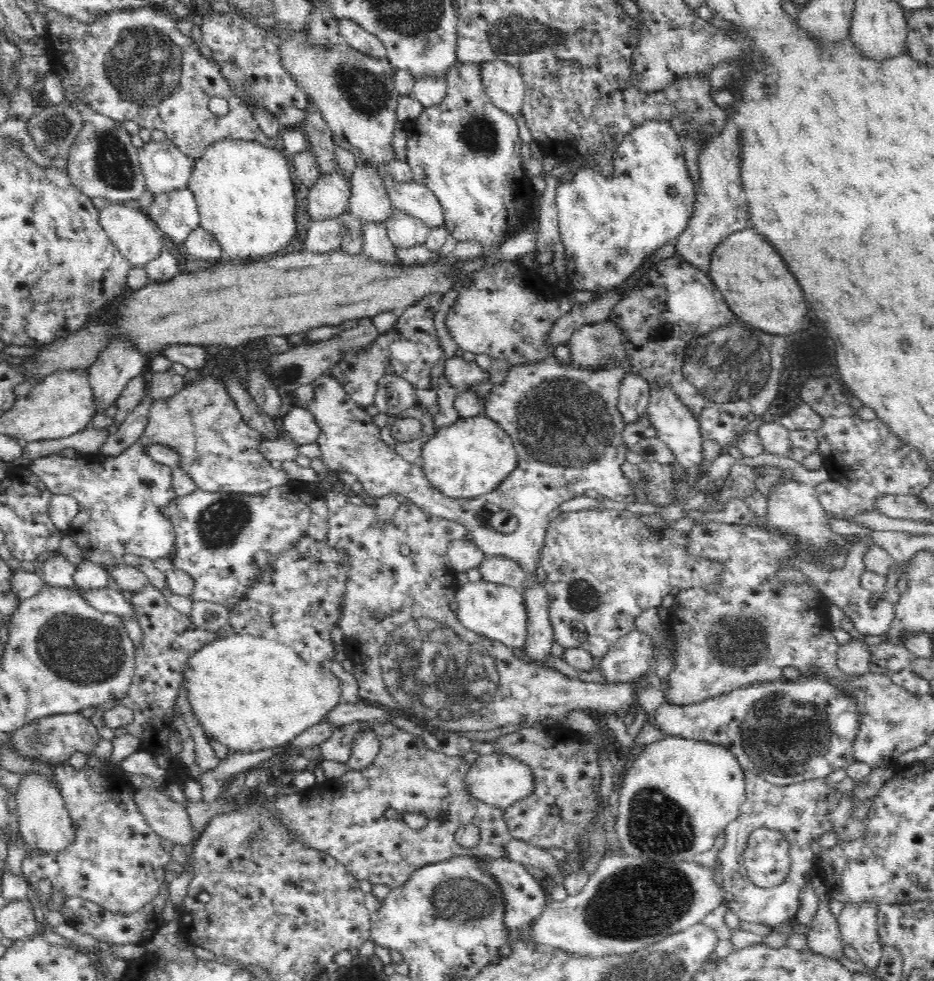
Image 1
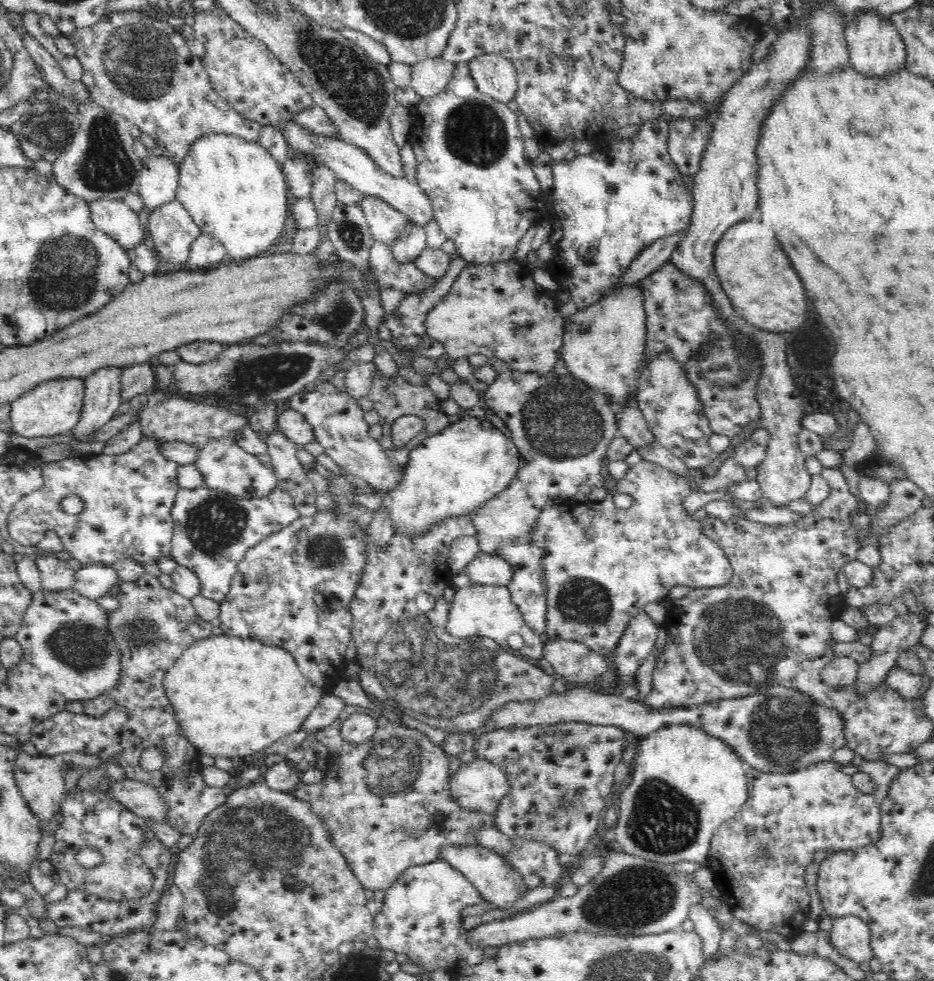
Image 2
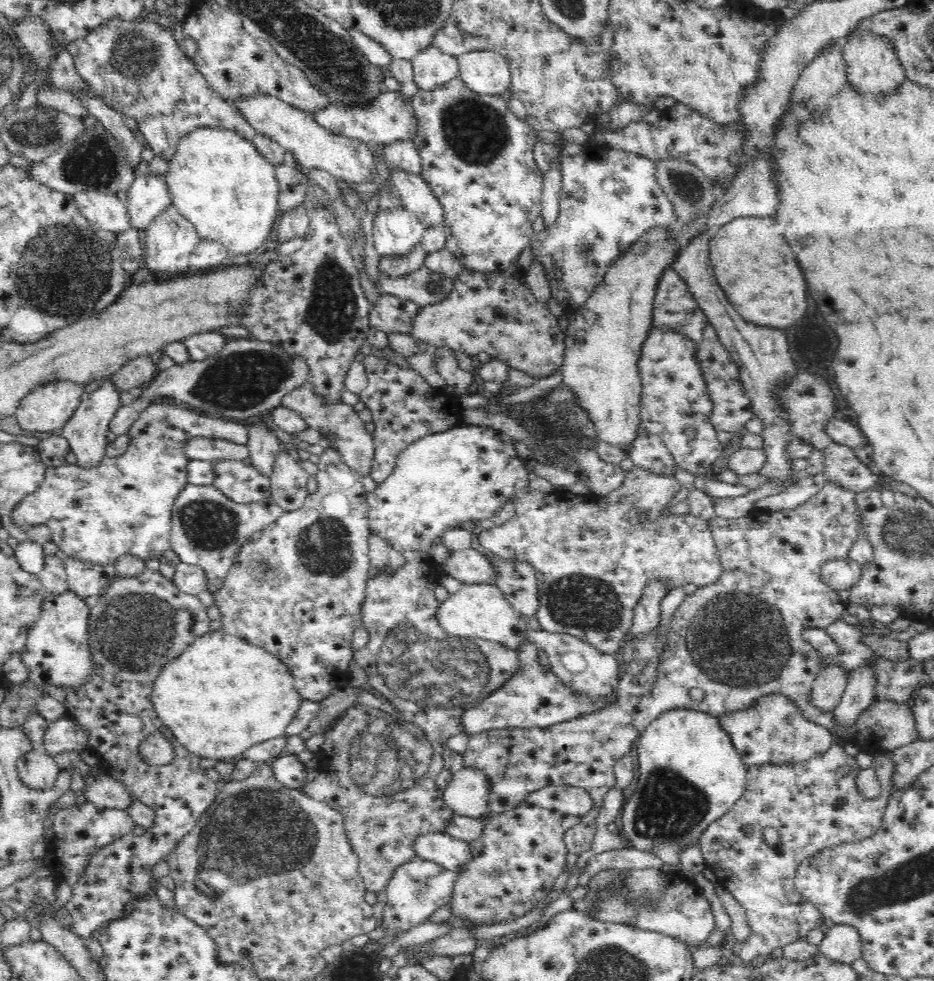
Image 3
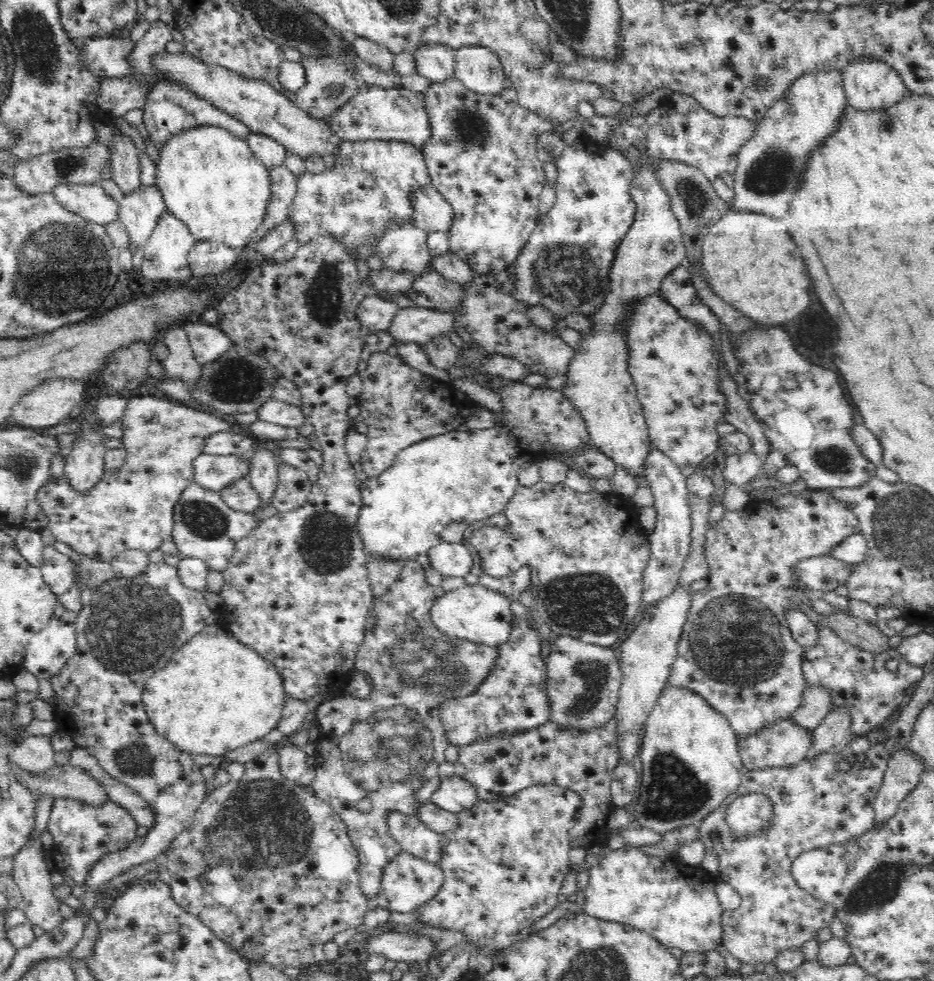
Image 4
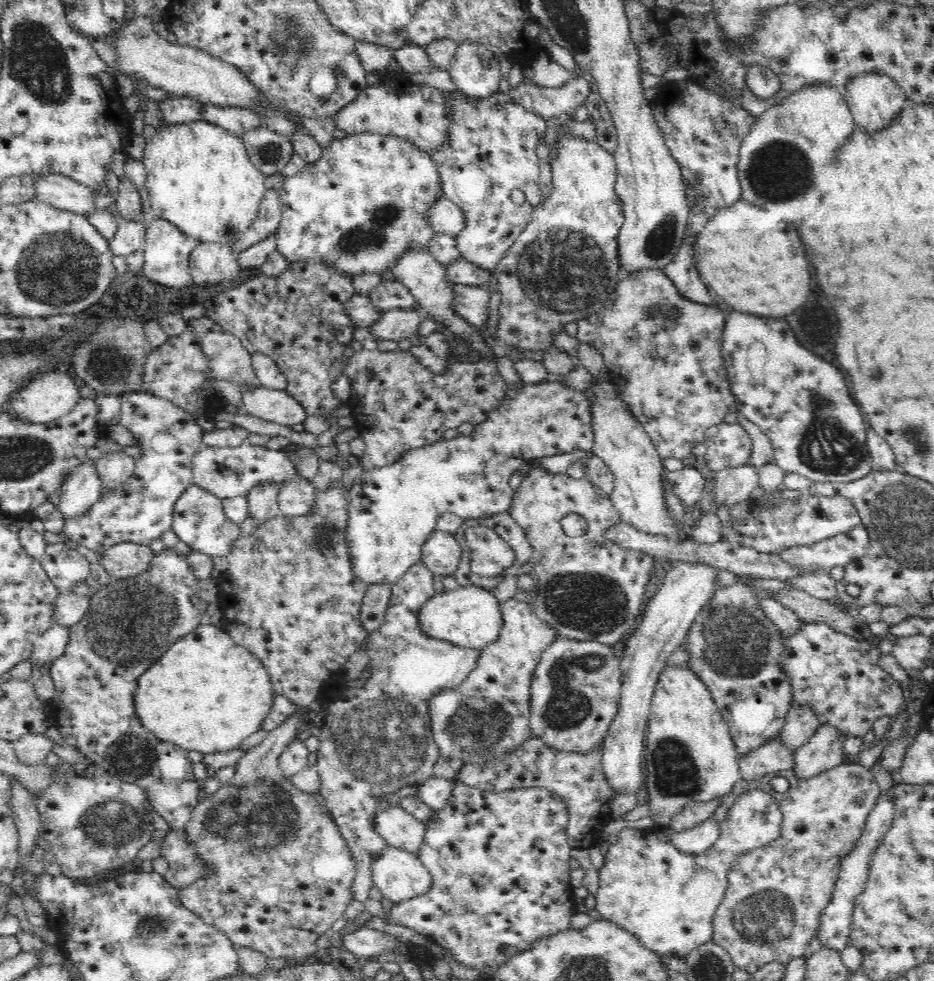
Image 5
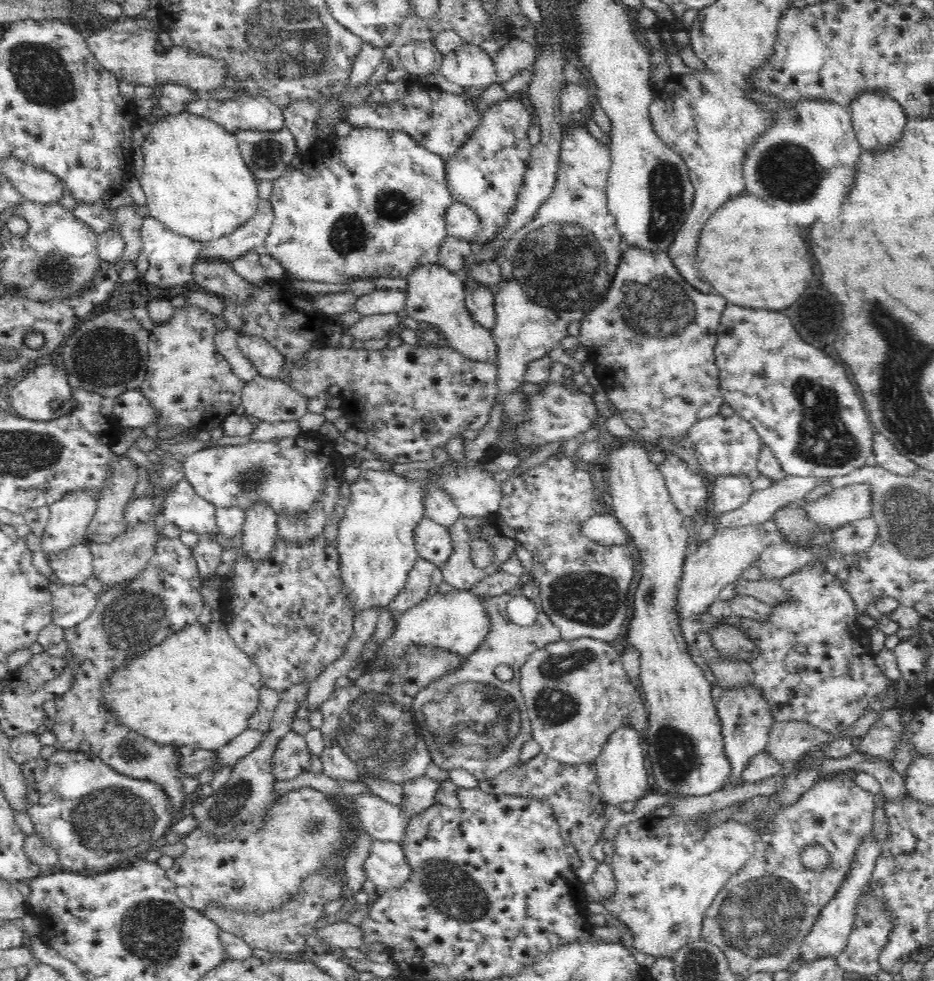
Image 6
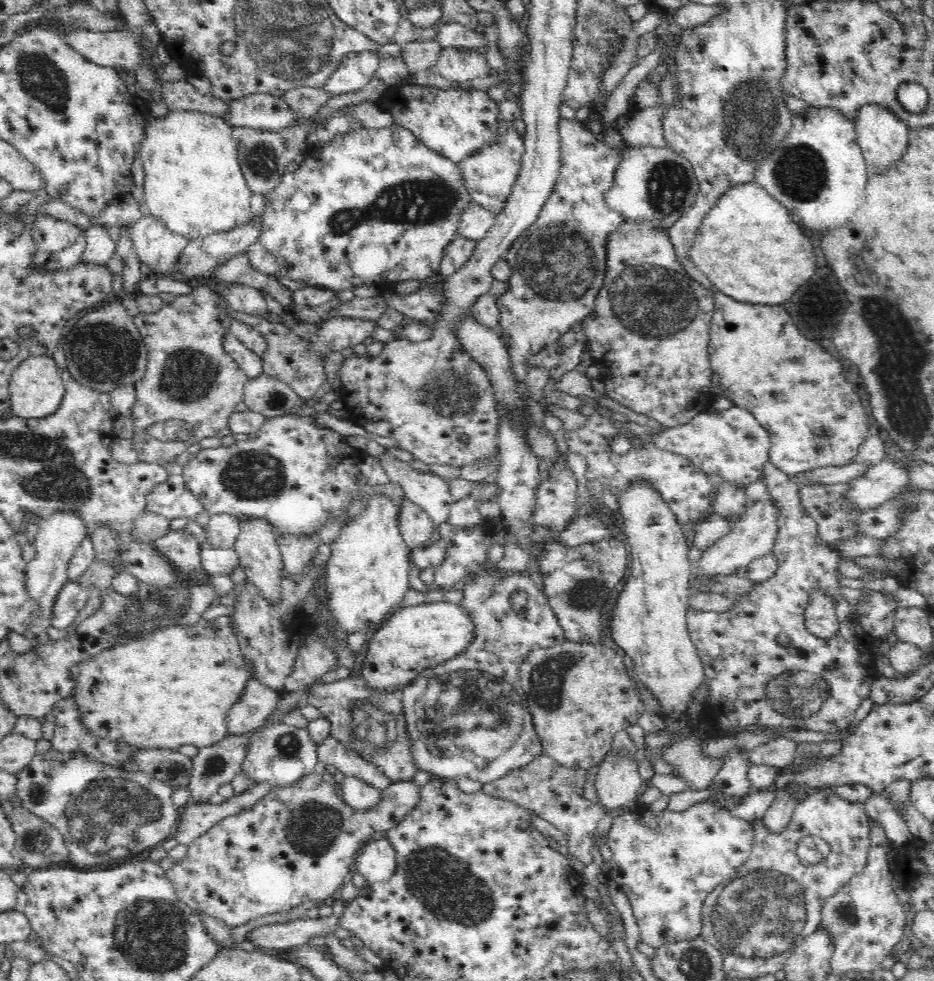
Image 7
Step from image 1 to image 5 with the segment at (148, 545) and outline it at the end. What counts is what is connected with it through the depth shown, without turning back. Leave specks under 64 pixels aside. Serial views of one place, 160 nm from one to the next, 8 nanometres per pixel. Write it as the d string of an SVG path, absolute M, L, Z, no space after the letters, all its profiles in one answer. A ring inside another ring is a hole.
M143 390L134 393L124 393L121 396L121 420L120 424L132 431L132 435L140 441L141 457L137 460L137 468L128 482L112 490L108 496L101 495L100 500L86 512L82 518L70 518L65 520L61 532L63 538L73 544L80 544L100 554L109 549L114 543L133 542L151 544L153 540L160 538L161 534L171 528L173 508L176 499L193 483L191 458L202 446L201 436L204 429L181 408L174 406L170 401L158 398L156 395L146 393Z

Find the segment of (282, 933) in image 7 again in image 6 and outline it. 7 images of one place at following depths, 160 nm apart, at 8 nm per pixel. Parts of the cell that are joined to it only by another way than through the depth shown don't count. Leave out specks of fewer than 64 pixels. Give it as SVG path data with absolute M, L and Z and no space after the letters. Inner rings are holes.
M346 920L334 922L333 924L326 924L324 928L314 927L309 934L320 938L327 945L337 946L342 950L348 948L364 948L361 942L361 932L359 927L348 923Z

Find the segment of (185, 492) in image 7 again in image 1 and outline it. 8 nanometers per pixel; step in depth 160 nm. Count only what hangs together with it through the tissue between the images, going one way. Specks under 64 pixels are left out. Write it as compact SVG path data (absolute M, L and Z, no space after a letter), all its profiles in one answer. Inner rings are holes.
M290 479L260 494L205 491L198 487L192 494L174 498L165 509L166 516L174 525L175 534L174 548L169 557L174 567L194 578L192 601L214 602L228 609L236 606L258 572L264 570L266 560L274 560L274 554L278 554L282 546L290 546L308 531L311 496L306 483Z

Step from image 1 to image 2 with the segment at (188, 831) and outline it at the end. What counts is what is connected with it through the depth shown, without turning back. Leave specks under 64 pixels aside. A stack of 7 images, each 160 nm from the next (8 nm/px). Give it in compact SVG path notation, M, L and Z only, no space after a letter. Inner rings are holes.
M112 779L111 785L102 788L105 795L126 809L145 819L165 819L165 806L155 788L139 780Z

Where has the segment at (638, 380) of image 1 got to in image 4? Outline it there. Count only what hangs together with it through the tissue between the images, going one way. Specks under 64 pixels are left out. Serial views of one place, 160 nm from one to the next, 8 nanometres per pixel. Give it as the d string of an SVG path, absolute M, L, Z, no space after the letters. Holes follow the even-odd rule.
M652 448L646 464L645 480L651 487L654 496L653 506L656 509L656 523L650 533L649 547L651 550L648 564L644 572L643 607L652 606L658 600L666 598L680 582L684 559L691 547L692 508L690 508L690 493L687 489L686 477L680 472L670 458Z

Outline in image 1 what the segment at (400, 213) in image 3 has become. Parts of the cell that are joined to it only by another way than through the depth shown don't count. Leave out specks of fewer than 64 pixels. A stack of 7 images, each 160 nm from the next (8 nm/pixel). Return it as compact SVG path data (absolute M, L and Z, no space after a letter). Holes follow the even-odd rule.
M367 163L366 169L356 168L350 178L348 210L362 222L385 225L386 220L392 216L391 200L381 184L381 176L386 170Z

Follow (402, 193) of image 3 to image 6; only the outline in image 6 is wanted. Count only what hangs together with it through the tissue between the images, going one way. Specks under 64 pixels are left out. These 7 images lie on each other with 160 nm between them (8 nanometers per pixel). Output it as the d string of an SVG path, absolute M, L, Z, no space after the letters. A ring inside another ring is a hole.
M456 200L446 212L446 224L449 236L472 242L481 232L482 219L474 209Z

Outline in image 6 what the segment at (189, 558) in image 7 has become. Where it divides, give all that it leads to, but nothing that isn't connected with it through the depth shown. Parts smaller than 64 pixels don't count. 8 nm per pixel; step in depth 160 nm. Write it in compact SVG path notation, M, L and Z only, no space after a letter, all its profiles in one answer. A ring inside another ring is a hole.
M165 537L156 543L155 553L147 560L147 565L140 574L126 584L118 584L112 589L105 588L97 594L97 606L88 618L84 622L65 628L65 641L70 654L73 654L80 663L80 670L76 672L72 688L55 702L57 715L54 717L52 727L55 734L53 747L56 751L92 751L120 774L130 775L132 778L152 779L160 783L172 801L172 811L177 818L187 808L186 796L181 793L182 776L179 776L177 771L177 760L181 756L179 748L155 746L148 738L130 733L128 728L118 726L116 719L108 716L108 707L99 688L107 679L107 674L125 663L126 659L136 656L140 650L146 650L146 646L154 646L175 632L196 624L198 617L204 612L203 596L200 594L203 581L204 577L200 575L192 548L181 542L180 537Z

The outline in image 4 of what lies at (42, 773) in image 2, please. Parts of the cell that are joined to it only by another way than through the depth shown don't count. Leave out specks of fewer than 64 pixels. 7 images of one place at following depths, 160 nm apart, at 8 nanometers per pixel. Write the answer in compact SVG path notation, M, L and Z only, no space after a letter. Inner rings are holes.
M28 735L14 746L10 756L20 769L41 773L54 765L54 753L49 736Z

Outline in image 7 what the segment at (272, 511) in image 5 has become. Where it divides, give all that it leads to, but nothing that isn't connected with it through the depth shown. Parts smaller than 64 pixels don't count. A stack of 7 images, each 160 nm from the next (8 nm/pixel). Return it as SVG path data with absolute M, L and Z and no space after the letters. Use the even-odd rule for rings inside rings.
M249 518L241 522L241 532L235 542L234 550L240 557L240 566L244 568L247 580L252 587L255 587L262 595L262 599L270 605L280 605L284 597L282 580L285 572L283 571L283 560L277 537L271 531L271 526L263 518Z

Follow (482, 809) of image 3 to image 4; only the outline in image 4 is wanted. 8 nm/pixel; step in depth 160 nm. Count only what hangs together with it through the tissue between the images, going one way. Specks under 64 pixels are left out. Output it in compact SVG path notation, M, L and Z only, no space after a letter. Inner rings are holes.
M454 774L439 780L430 800L442 810L457 813L464 807L471 807L478 798L474 787Z

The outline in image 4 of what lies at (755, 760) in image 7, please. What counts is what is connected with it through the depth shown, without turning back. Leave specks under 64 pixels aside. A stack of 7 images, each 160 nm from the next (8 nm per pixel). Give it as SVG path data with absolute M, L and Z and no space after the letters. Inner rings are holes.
M812 686L805 690L800 706L791 715L794 727L810 733L816 729L830 713L829 696L827 690L819 686Z

